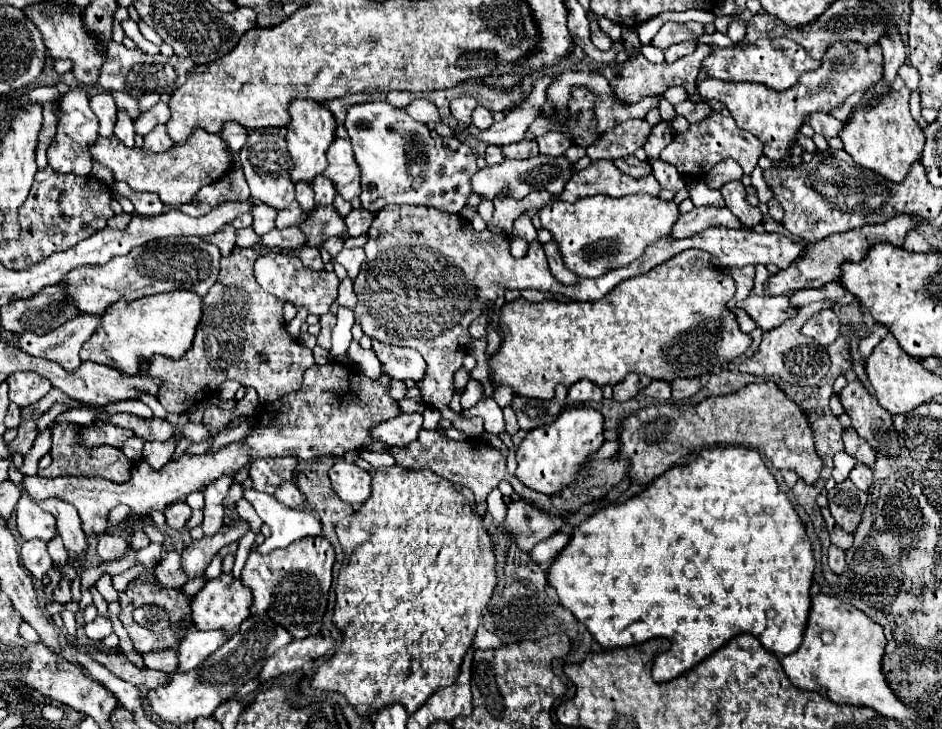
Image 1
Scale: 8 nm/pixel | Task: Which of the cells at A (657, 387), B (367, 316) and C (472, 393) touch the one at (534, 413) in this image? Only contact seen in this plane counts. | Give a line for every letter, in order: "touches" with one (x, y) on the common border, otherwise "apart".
A: apart
B: apart
C: apart

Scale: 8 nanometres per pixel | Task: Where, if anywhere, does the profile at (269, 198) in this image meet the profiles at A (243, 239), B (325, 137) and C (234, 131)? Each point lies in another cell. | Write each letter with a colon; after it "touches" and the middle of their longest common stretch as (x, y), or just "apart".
A: apart
B: touches (291, 160)
C: touches (244, 144)

